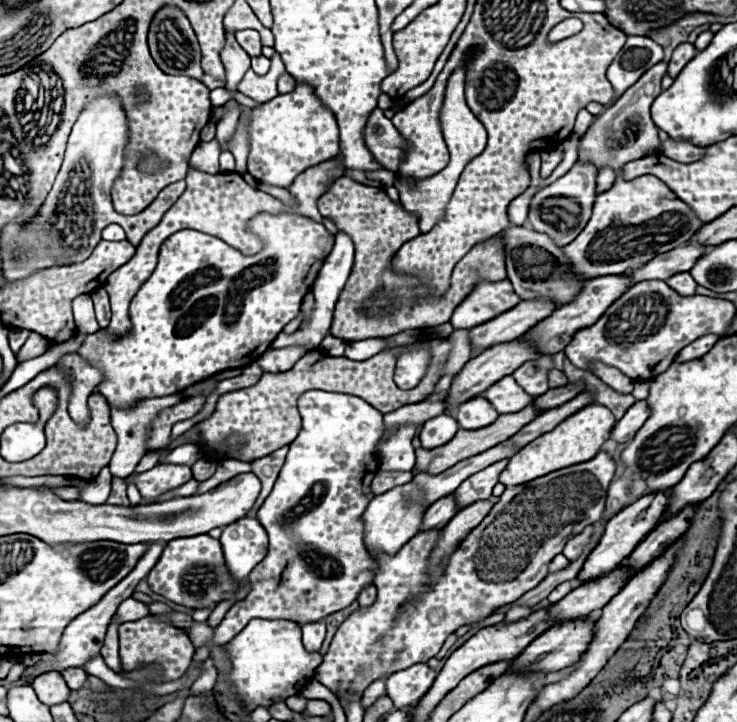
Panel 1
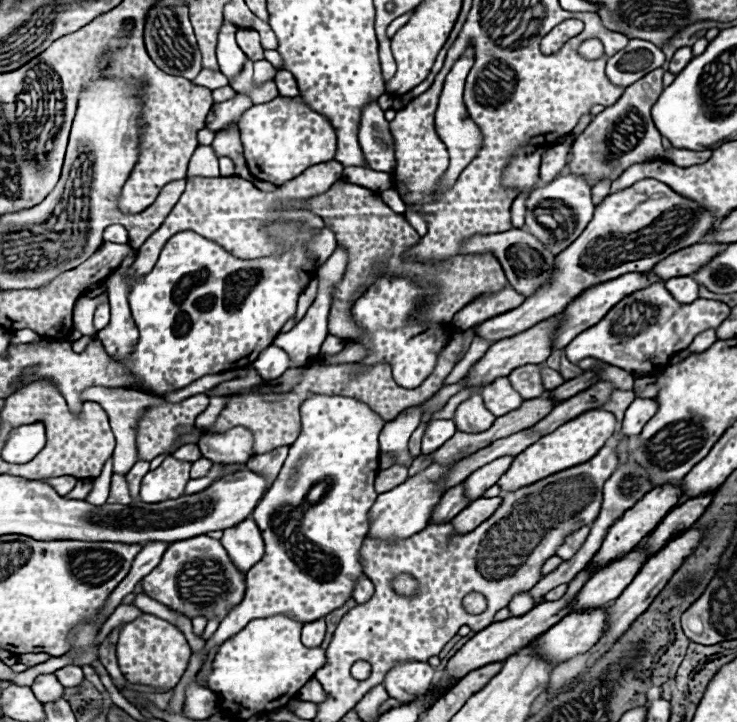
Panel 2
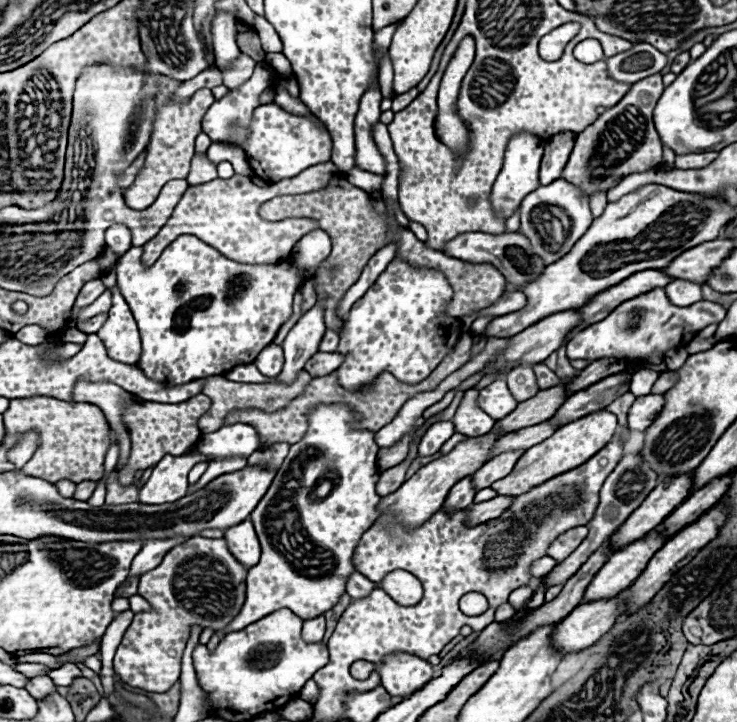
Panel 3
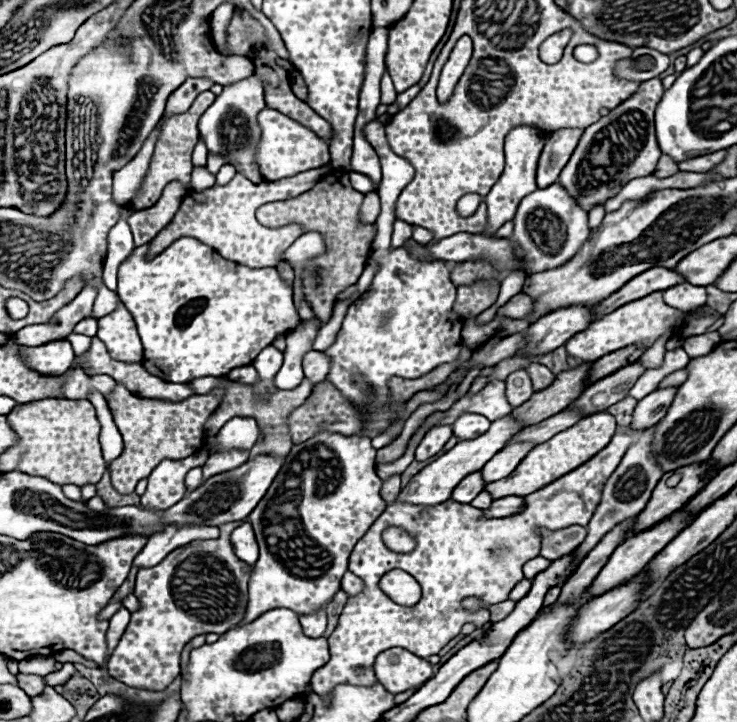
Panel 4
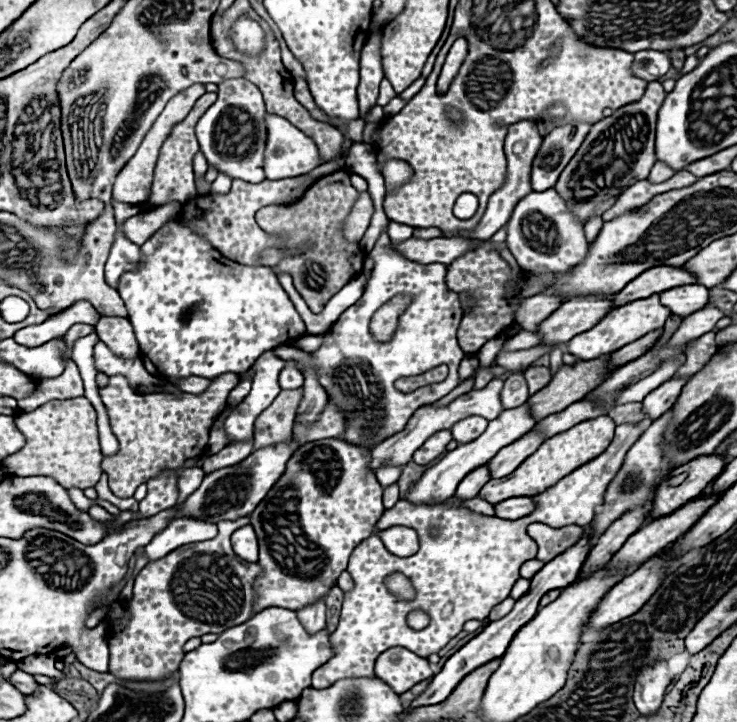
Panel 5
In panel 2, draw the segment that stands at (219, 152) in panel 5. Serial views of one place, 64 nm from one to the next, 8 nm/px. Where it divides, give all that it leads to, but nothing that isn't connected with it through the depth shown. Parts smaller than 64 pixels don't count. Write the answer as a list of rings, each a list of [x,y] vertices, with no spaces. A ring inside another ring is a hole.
[[[256,60],[254,62],[254,80],[256,80],[256,84],[262,84],[264,80],[274,78],[274,74],[276,74],[276,70],[268,60]],[[238,94],[236,98],[232,100],[226,100],[226,102],[220,102],[220,104],[214,104],[208,118],[206,118],[206,126],[214,132],[230,126],[232,122],[238,122],[242,112],[248,110],[252,106],[252,100],[244,94]]]

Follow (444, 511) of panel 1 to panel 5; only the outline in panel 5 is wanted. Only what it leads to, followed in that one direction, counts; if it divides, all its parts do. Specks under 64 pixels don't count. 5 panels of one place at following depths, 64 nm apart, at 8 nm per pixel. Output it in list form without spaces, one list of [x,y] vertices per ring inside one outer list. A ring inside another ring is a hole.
[[[486,466],[476,468],[474,472],[470,472],[468,476],[464,476],[464,480],[458,484],[456,488],[456,498],[458,500],[472,500],[478,496],[482,484],[486,484],[486,480],[490,480],[490,472]]]

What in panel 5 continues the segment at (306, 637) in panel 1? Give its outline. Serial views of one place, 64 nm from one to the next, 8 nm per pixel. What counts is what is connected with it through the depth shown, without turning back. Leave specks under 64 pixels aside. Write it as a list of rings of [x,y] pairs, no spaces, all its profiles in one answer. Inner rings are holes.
[[[324,600],[302,608],[302,612],[298,612],[298,620],[302,620],[302,626],[310,634],[324,630],[326,628],[326,604],[324,604]]]

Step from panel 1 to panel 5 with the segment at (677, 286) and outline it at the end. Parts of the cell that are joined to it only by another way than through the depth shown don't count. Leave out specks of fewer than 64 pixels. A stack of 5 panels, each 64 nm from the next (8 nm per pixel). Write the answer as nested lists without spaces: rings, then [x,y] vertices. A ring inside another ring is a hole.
[[[686,284],[660,294],[660,302],[668,306],[678,316],[690,316],[692,312],[704,308],[708,304],[708,288],[700,284]]]

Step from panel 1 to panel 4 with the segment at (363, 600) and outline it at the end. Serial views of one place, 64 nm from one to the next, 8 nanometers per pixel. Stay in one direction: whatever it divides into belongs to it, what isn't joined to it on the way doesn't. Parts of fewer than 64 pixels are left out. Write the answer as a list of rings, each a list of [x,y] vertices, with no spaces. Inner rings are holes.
[[[346,572],[344,578],[342,578],[342,590],[344,590],[348,596],[356,596],[358,592],[364,590],[364,582],[362,582],[358,576],[354,576],[352,572]]]

